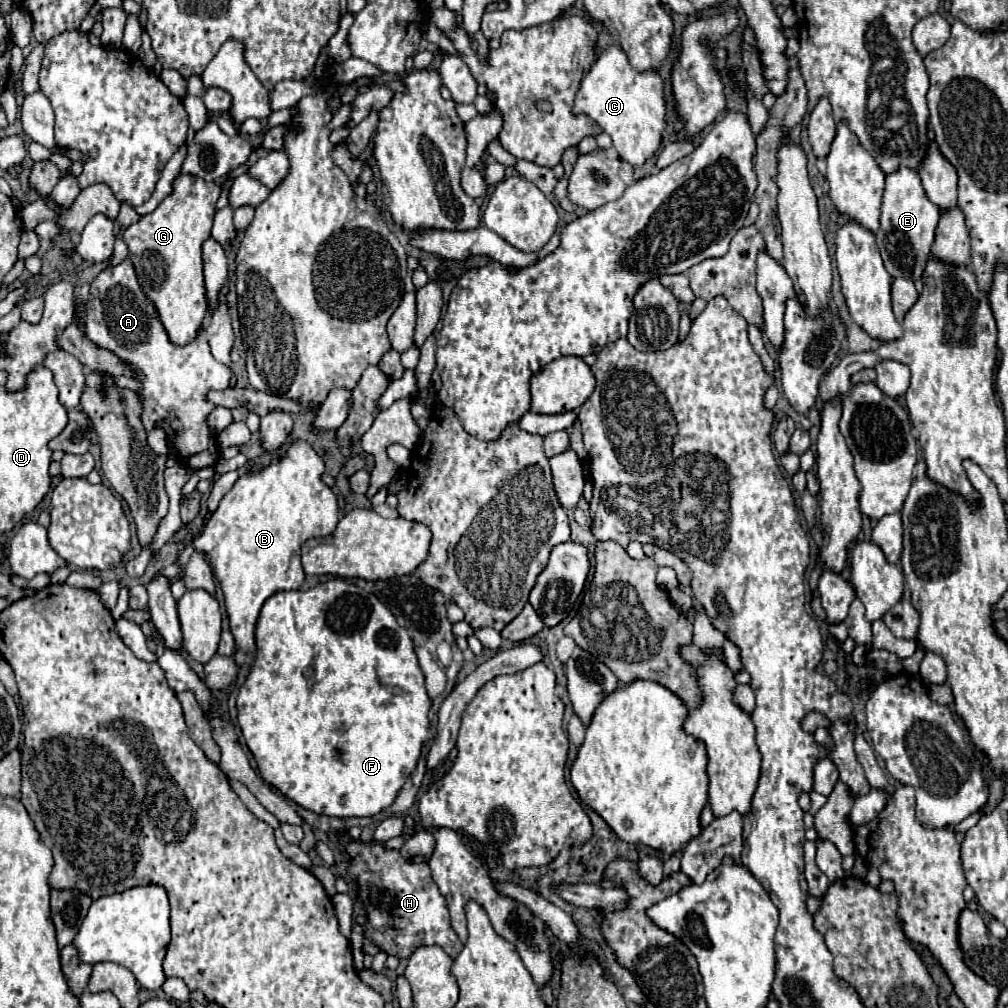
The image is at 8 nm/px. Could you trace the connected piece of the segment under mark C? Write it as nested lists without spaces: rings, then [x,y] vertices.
[[[609,46],[595,60],[589,74],[581,82],[573,110],[591,116],[603,128],[603,132],[611,136],[621,160],[631,166],[643,166],[647,160],[653,158],[653,154],[661,146],[661,138],[667,128],[667,102],[661,76],[657,72],[641,74],[633,70],[625,52],[617,46]]]

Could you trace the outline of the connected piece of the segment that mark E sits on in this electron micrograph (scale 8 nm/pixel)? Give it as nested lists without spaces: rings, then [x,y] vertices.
[[[901,166],[899,172],[885,176],[881,230],[877,232],[877,246],[885,262],[885,270],[893,278],[897,276],[909,280],[921,278],[931,252],[937,222],[939,222],[939,208],[927,200],[925,190],[921,186],[921,178],[915,170]]]

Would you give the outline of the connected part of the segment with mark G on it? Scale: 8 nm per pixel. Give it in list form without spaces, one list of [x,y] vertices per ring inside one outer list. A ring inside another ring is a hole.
[[[181,174],[173,182],[173,192],[155,208],[155,212],[131,224],[123,234],[139,284],[155,306],[159,320],[175,346],[185,346],[195,340],[195,334],[207,316],[209,302],[203,282],[201,244],[211,236],[219,194],[221,186],[217,182],[205,182],[203,178]]]

